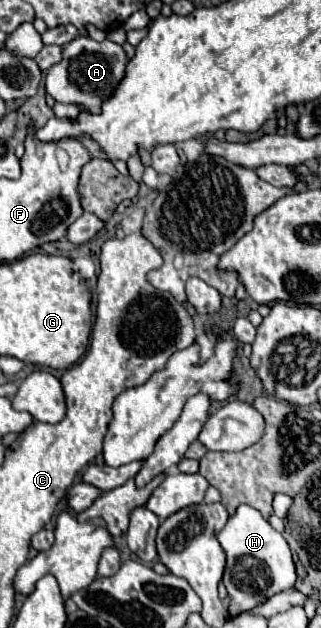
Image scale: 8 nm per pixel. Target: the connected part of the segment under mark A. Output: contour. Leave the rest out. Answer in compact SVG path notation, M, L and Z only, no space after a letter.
M76 37L62 47L62 61L46 71L46 93L60 103L74 103L92 113L100 111L100 103L108 99L114 87L120 83L126 65L126 53L112 41L94 41L90 37Z

